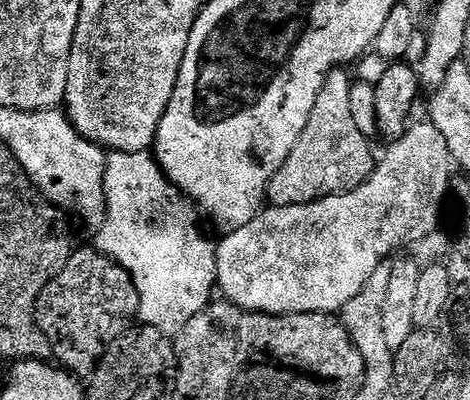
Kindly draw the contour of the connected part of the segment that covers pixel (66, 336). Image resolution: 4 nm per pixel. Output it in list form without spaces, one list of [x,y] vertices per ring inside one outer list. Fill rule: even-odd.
[[[79,245],[68,264],[40,292],[38,323],[52,344],[53,361],[79,380],[89,379],[104,352],[135,325],[140,296],[132,276],[116,260],[93,245]]]

